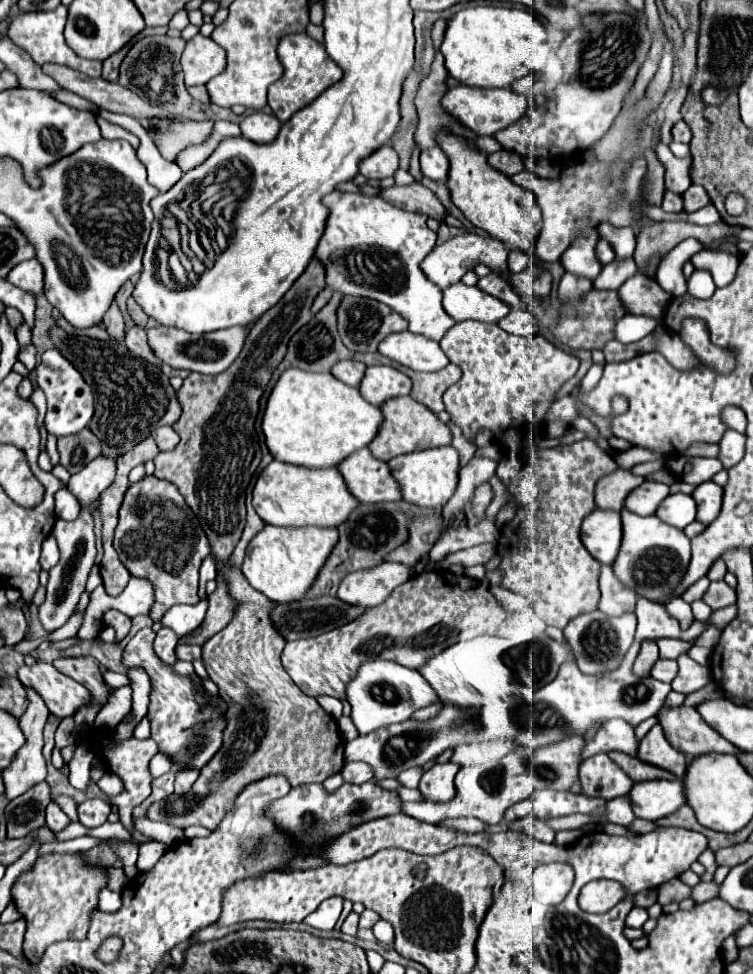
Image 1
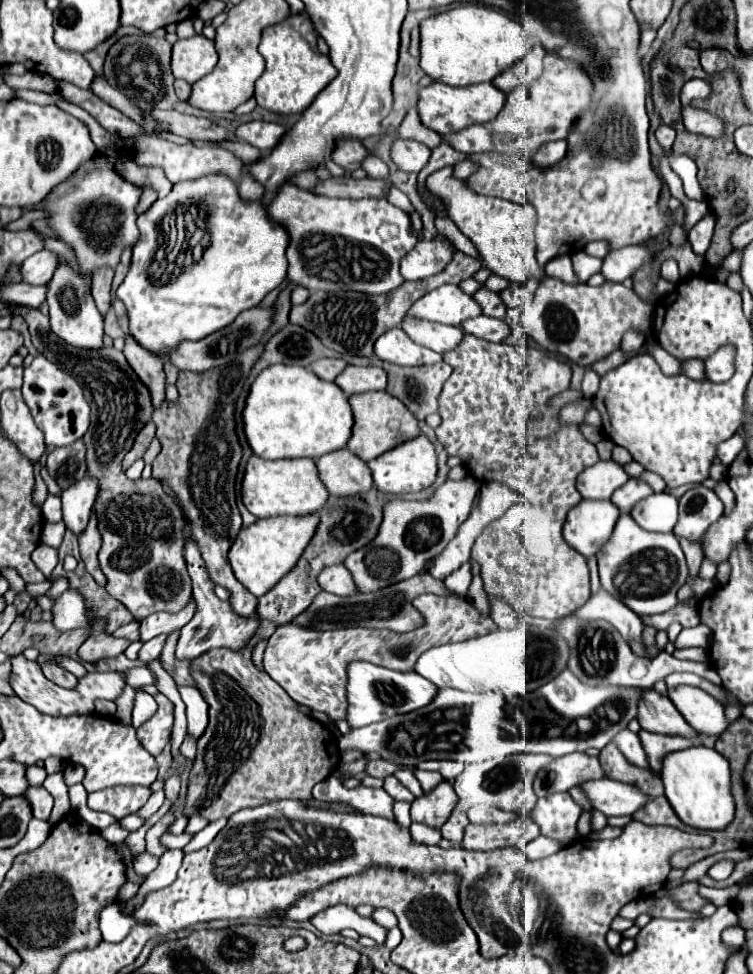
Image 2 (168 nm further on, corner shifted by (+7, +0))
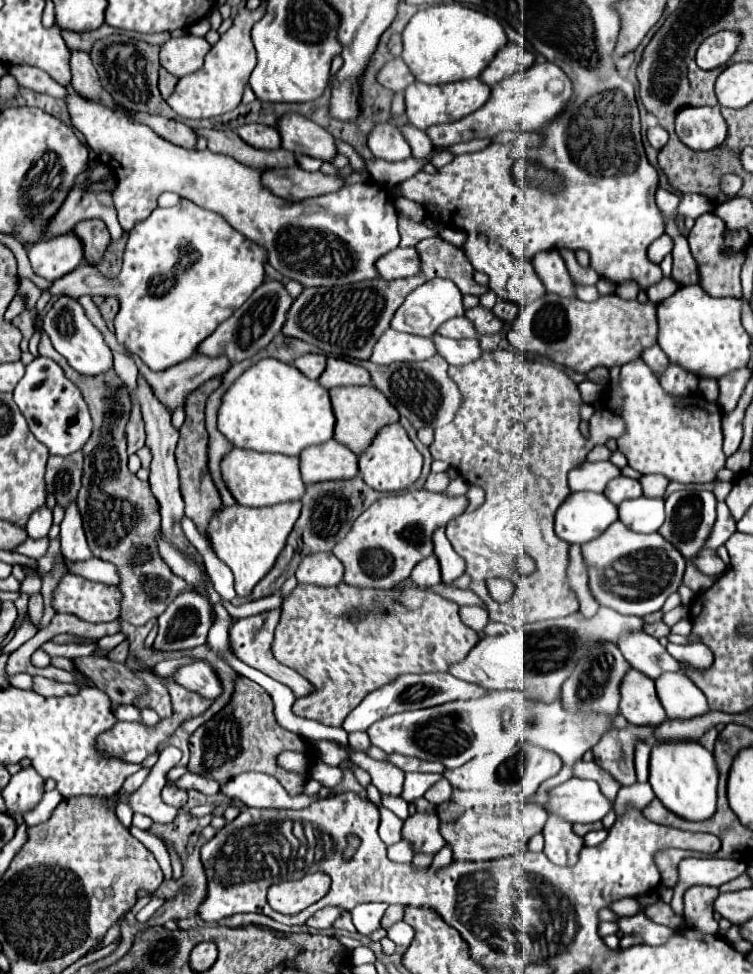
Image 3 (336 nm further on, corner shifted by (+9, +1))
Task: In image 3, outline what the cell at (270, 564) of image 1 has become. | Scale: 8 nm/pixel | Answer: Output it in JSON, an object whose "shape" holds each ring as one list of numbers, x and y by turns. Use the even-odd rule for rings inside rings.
{"shape":[[294,500,290,504,274,504,264,508,246,508,234,504,230,508,224,506,218,512,214,512,214,518,206,528,206,536,216,556,232,570,234,588,238,596,248,596,252,588,258,584,258,580,262,580,274,566,294,522,298,520,300,508,302,504]]}

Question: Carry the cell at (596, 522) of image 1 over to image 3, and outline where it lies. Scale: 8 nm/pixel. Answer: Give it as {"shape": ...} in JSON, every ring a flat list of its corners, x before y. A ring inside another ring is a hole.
{"shape":[[572,492,556,512,556,534,568,544,584,544,616,520,616,506,604,494]]}

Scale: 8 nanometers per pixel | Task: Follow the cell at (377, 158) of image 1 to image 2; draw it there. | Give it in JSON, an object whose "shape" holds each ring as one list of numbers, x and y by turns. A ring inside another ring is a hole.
{"shape":[[346,139,346,141,340,141,340,145,334,147,332,151,332,161,338,163,340,167,344,167,348,173,356,171,362,167,362,161,368,157,368,149,362,145,362,141,356,141,356,139]]}

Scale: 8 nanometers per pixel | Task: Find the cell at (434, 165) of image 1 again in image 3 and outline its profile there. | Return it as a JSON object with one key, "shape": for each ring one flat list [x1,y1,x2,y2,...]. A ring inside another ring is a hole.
{"shape":[[390,122,388,124,376,124,370,130,366,144,376,158,382,158,388,162,406,160,412,156,412,150,410,150,406,138,398,130,398,126,390,124]]}

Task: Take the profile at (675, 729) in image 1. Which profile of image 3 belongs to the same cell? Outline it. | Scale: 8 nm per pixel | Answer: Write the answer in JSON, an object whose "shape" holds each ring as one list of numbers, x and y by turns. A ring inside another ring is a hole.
{"shape":[[634,668,620,684,620,714,636,726,658,726,668,718,656,696,654,680]]}

